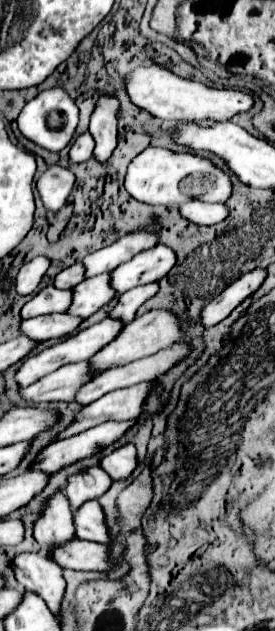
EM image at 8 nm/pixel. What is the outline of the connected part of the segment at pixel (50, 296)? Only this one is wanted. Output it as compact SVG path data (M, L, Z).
M47 286L23 306L21 316L23 318L35 318L35 316L41 316L41 314L67 312L71 302L73 302L71 290L59 290L55 286Z

